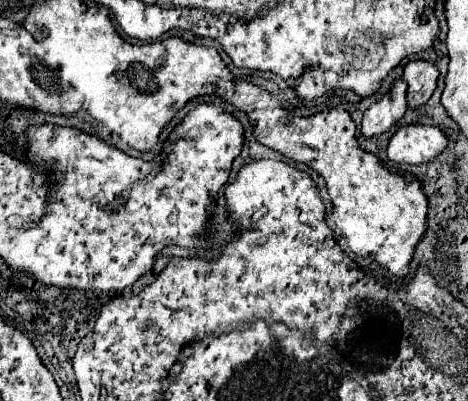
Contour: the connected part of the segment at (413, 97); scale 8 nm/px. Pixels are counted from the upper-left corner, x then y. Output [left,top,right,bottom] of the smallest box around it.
[403,60,439,108]

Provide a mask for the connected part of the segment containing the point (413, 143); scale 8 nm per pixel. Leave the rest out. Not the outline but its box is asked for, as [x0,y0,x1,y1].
[387,126,447,164]

